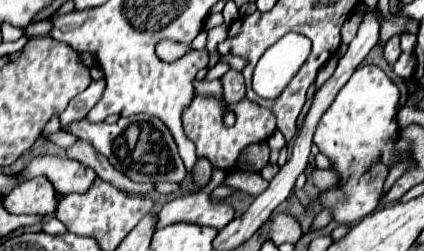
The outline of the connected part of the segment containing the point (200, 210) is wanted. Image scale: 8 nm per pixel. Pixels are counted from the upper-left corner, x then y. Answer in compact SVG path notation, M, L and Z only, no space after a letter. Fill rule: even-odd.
M200 190L196 194L178 196L166 202L156 212L156 228L176 222L192 222L220 230L232 218L234 218L234 210L226 202L212 202L210 196Z

